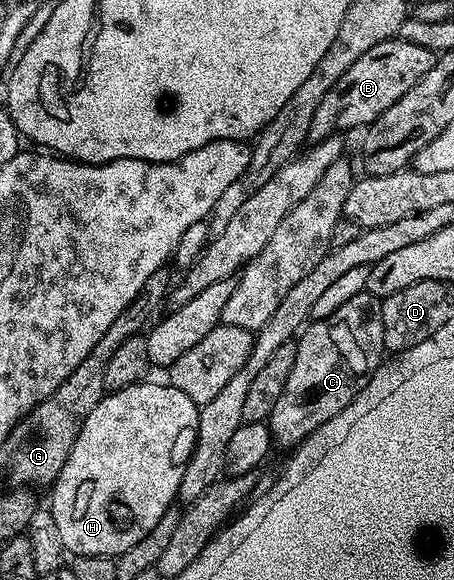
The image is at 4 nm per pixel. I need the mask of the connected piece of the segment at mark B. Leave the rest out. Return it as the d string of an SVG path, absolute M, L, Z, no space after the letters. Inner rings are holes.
M398 37L373 45L373 49L369 49L369 53L361 53L361 57L341 73L333 89L325 93L307 130L308 140L328 139L336 133L348 133L354 127L370 127L381 113L385 113L385 109L389 109L389 105L401 101L401 97L405 97L405 93L409 93L409 89L413 89L429 69L433 69L436 58L436 52L421 49L421 45L409 45L409 41Z

